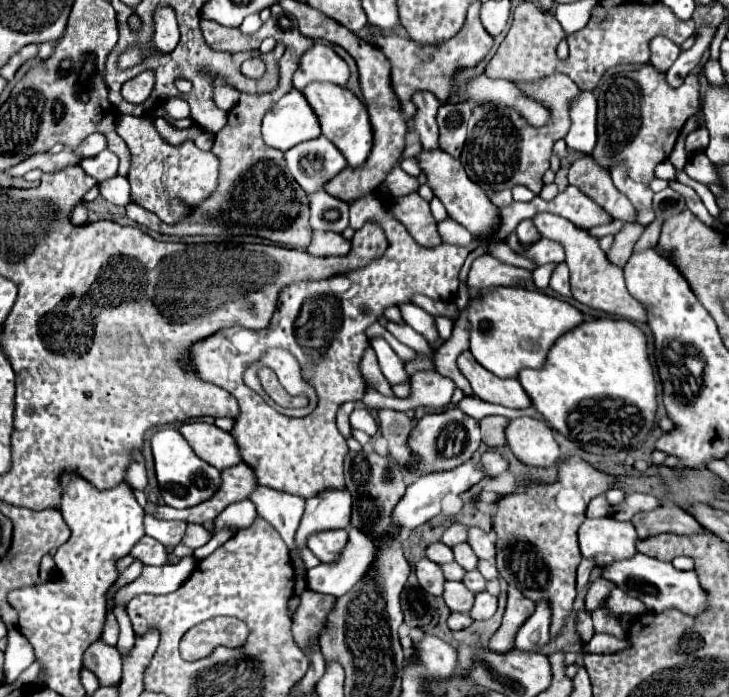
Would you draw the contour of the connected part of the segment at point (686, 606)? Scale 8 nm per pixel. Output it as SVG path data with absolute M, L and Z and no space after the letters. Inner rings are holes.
M634 554L634 558L606 564L600 570L602 570L602 574L600 574L602 578L610 580L626 594L642 600L646 604L646 608L652 612L678 608L684 614L700 614L706 608L706 592L700 588L700 582L698 582L694 570L680 572L670 562L660 562L646 554Z

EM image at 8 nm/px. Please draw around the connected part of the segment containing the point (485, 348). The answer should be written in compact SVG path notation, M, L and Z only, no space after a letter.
M488 288L470 302L470 352L486 370L496 376L516 378L522 368L540 368L550 346L568 330L584 322L582 312L560 298L526 288Z

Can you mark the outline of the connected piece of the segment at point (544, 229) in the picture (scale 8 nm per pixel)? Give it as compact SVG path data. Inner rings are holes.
M540 212L532 218L536 230L550 240L558 240L562 242L564 250L566 250L566 264L570 268L570 284L572 284L572 296L596 310L602 310L610 316L616 318L626 318L626 320L634 320L634 322L644 322L646 320L646 312L644 306L636 302L636 298L632 298L624 286L624 276L622 270L614 264L608 262L606 254L600 250L598 240L592 238L588 234L588 230L582 230L570 222L566 222L566 218L558 218L550 212Z

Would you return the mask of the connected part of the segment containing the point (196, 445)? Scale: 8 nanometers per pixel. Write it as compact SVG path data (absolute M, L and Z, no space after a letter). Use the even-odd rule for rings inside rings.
M190 422L190 424L182 424L178 432L190 444L194 454L198 454L198 458L212 464L218 470L236 466L240 462L238 448L234 446L234 438L230 438L228 432L220 430L214 424Z

